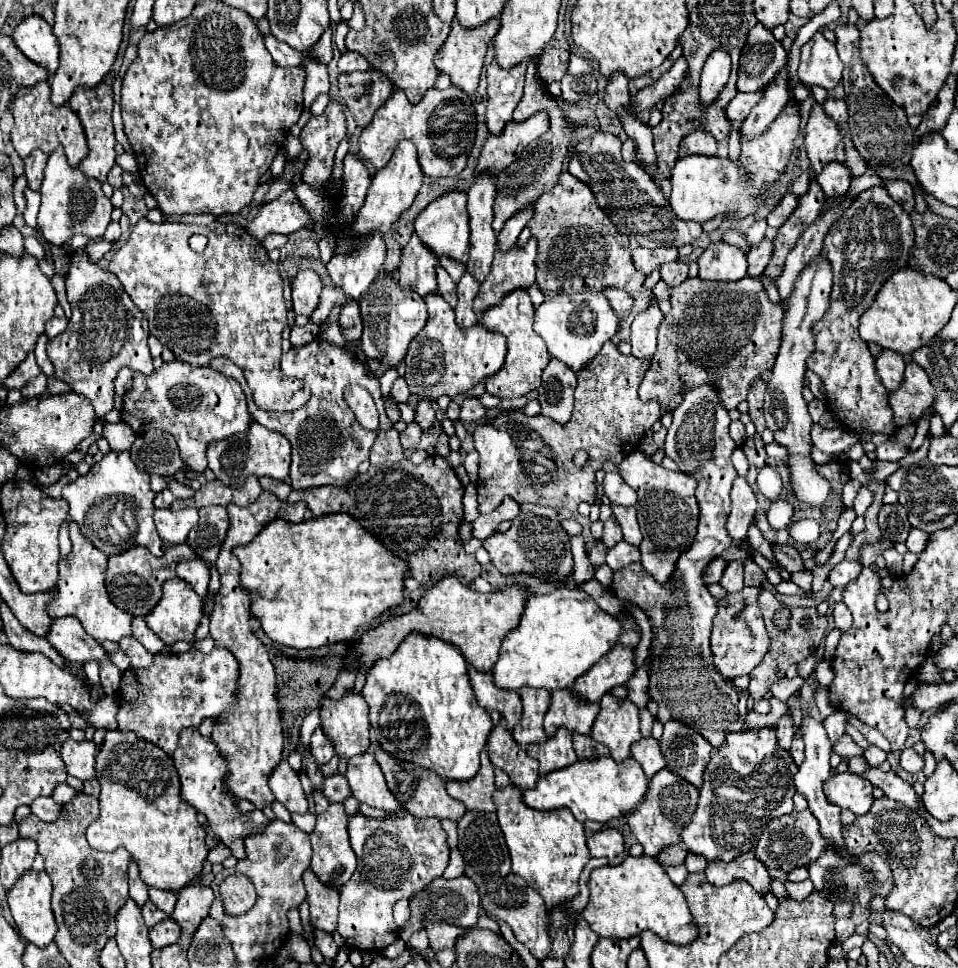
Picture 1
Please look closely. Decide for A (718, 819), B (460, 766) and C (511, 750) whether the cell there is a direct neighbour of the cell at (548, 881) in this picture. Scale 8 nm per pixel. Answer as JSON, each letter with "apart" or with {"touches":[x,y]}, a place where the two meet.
{"A":"apart","B":"apart","C":{"touches":[516,786]}}

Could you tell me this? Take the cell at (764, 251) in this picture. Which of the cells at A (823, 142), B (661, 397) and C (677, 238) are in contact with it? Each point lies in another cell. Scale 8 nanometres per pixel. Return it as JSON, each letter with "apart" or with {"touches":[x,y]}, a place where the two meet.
{"A":"apart","B":{"touches":[754,277]},"C":"apart"}

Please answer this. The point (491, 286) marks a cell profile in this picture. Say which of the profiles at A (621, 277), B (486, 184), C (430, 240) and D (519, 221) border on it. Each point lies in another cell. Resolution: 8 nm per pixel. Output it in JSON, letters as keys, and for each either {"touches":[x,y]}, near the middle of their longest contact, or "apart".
{"A":{"touches":[535,258]},"B":{"touches":[490,267]},"C":"apart","D":{"touches":[505,251]}}

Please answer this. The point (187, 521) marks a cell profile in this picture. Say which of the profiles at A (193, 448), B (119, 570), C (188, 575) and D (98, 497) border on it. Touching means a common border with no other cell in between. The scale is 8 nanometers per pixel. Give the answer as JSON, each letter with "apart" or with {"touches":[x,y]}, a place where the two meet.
{"A":"apart","B":{"touches":[176,544]},"C":"apart","D":{"touches":[157,531]}}

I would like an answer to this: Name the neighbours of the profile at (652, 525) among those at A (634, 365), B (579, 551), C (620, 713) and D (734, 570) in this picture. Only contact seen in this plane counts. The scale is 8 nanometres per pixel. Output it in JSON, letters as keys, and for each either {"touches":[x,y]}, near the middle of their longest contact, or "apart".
{"A":{"touches":[626,456]},"B":"apart","C":"apart","D":"apart"}

